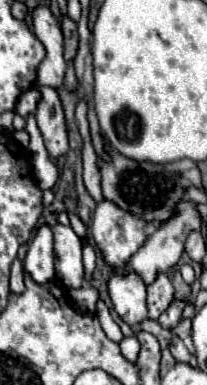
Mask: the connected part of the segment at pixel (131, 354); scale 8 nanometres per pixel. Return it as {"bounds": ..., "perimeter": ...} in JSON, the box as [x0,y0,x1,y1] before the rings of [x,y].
{"bounds":[120,336,140,364],"perimeter":[[[132,336],[132,338],[124,338],[122,342],[120,342],[120,350],[122,350],[122,356],[128,360],[128,362],[132,362],[132,364],[136,364],[136,358],[138,358],[138,352],[140,352],[140,344],[138,344],[138,340]]]}

